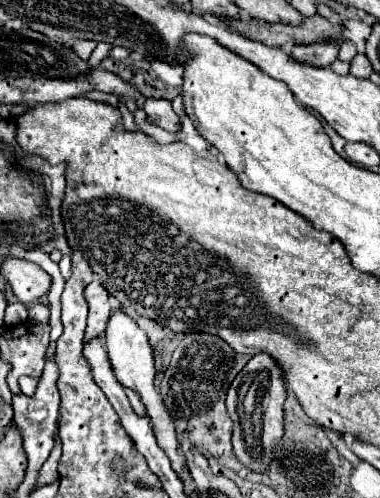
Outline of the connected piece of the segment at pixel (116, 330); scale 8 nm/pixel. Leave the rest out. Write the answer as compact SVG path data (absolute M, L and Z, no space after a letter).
M112 312L110 320L108 320L108 326L106 326L106 350L108 350L108 358L110 358L116 380L124 388L130 388L140 396L140 400L146 406L146 414L150 418L150 424L152 424L158 446L166 452L166 456L170 458L172 470L184 482L186 478L190 478L188 470L186 470L186 458L178 450L178 440L176 440L176 430L174 430L174 424L172 424L172 416L164 408L162 396L156 392L156 386L154 386L154 376L156 376L154 354L152 354L152 348L148 344L148 338L146 338L144 330L140 330L138 324L130 316L126 316L124 312Z

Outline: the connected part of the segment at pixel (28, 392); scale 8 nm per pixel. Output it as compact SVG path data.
M22 376L18 380L21 392L26 396L33 396L37 388L37 379L29 376Z

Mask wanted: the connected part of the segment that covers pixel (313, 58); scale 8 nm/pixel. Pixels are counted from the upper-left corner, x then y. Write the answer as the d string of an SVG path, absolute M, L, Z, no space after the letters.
M296 44L292 56L310 66L330 66L338 56L340 44Z

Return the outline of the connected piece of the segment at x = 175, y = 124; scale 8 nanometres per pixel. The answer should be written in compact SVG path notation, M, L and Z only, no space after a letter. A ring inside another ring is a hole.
M146 100L144 110L152 124L156 124L172 134L180 132L180 116L172 110L170 100Z

